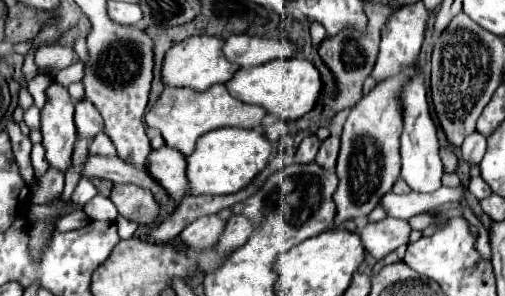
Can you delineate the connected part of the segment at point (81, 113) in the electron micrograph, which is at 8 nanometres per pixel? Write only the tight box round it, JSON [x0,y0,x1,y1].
[76,100,104,140]

